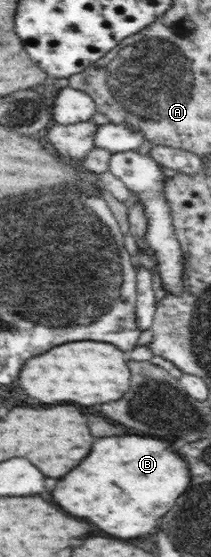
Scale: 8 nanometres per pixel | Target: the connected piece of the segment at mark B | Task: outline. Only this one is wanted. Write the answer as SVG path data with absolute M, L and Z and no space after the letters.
M135 434L111 436L95 440L91 454L57 482L53 500L71 516L93 522L107 534L141 538L155 530L157 520L173 508L187 484L189 466L183 458L177 458L171 442Z

